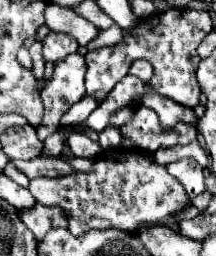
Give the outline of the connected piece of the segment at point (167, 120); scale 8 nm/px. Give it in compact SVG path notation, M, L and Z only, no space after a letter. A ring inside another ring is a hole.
M148 92L142 98L142 104L152 108L164 126L174 126L176 122L186 122L196 128L196 124L198 124L198 118L194 116L192 108L182 108L182 104L174 104L174 100L166 100L164 96L158 96L154 92Z

